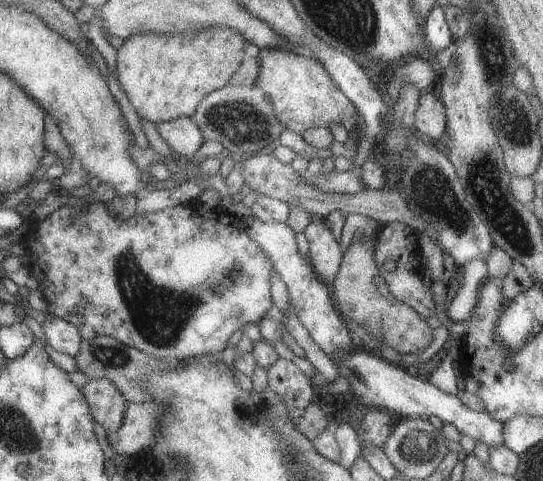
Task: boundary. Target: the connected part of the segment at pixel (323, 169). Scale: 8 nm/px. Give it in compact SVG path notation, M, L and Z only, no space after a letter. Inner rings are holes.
M314 159L308 163L307 171L300 175L308 184L320 187L324 192L355 195L364 190L365 186L360 181L356 170L335 172L332 161Z

